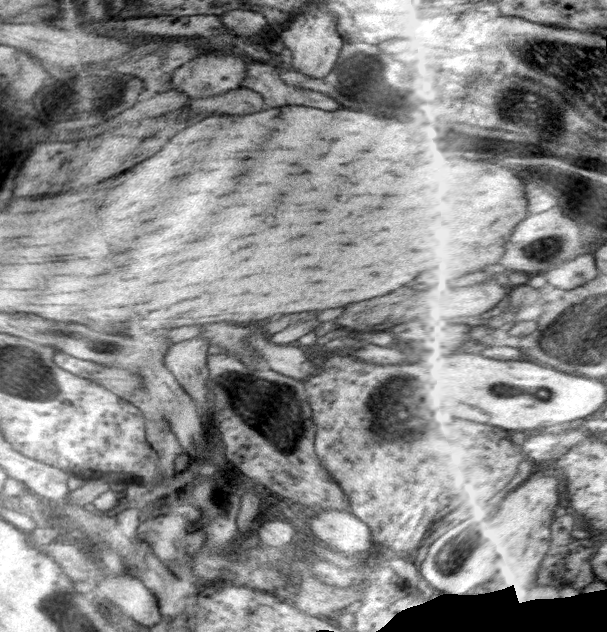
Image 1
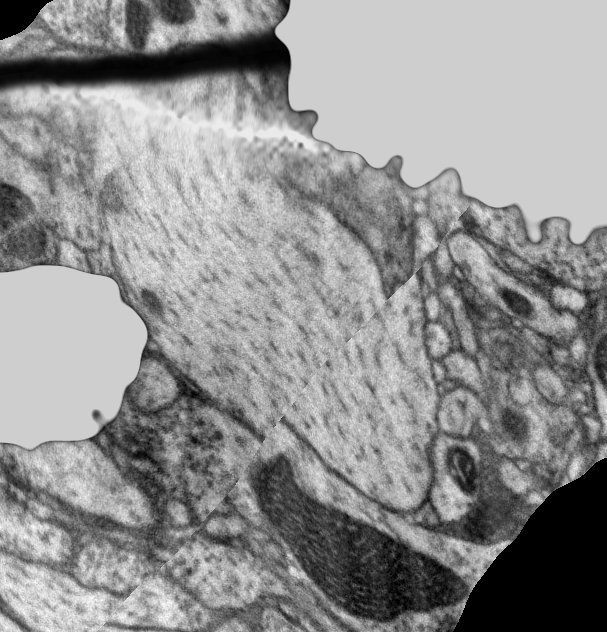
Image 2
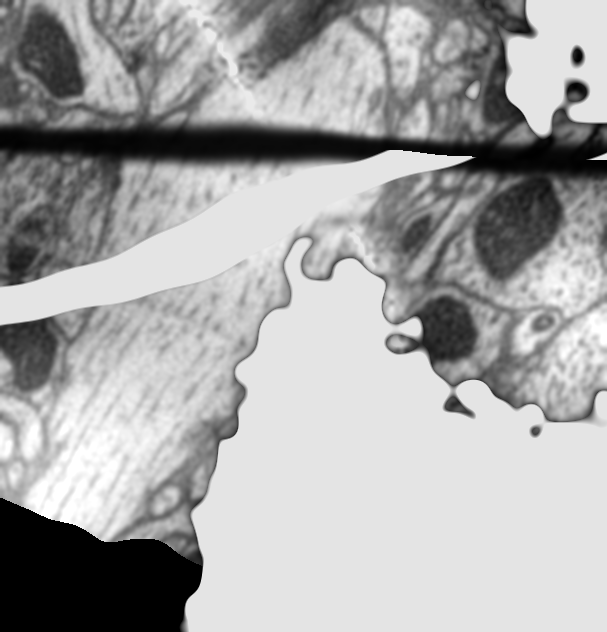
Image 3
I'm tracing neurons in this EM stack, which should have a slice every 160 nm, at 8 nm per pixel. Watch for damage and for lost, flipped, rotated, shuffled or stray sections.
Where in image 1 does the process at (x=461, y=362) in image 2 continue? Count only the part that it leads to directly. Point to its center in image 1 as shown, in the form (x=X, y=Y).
(x=471, y=301)

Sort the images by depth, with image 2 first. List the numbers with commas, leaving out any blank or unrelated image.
2, 1, 3

